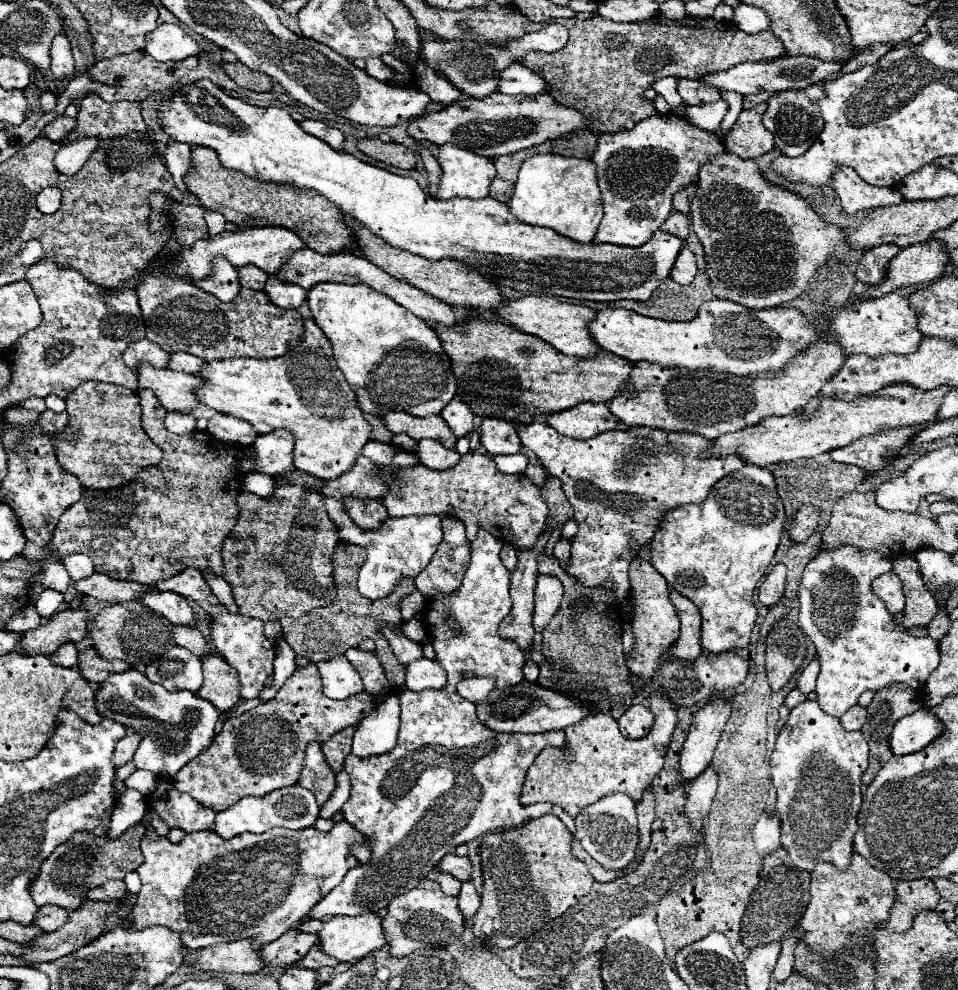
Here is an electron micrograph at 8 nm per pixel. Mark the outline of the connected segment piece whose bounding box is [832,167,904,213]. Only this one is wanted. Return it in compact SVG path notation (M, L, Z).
M840 167L832 175L832 183L846 213L856 213L862 209L876 209L884 205L896 205L904 201L896 189L872 187L864 183L852 167Z

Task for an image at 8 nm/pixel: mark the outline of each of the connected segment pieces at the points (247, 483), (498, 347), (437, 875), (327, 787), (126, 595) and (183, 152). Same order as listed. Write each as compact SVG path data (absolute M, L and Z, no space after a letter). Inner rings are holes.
M248 473L242 479L242 489L244 491L250 491L250 493L262 497L262 499L264 497L266 499L272 499L274 485L276 485L276 479L274 477L268 477L264 473Z
M470 319L452 325L452 329L440 329L432 325L442 339L444 351L448 351L454 375L458 379L458 397L466 401L476 419L500 417L506 421L516 419L520 413L550 415L570 409L582 401L608 403L616 397L624 381L630 379L632 363L624 361L604 349L596 357L568 357L558 349L552 349L536 337L516 333L500 321Z
M436 867L436 869L432 869L432 871L428 873L428 879L436 879L436 881L440 883L442 891L444 891L444 893L448 893L448 895L452 895L452 897L456 897L456 895L460 893L462 883L460 883L460 881L456 881L456 879L452 879L452 877L448 877L446 873L440 873L440 871L438 871L438 867Z
M316 741L308 743L306 747L304 769L300 771L298 783L304 789L310 789L316 795L316 801L320 801L320 805L330 797L336 787L336 775L332 773L330 765L324 763L324 753L320 745L316 745Z
M94 573L92 577L74 581L74 589L82 595L90 595L96 597L98 601L108 601L108 603L132 601L138 599L144 591L156 591L150 585L140 585L134 581L114 581L104 573Z
M170 139L168 145L166 145L166 151L162 153L162 159L164 159L164 165L170 171L176 187L186 193L188 203L190 203L190 201L194 201L194 197L188 193L188 189L182 181L184 173L188 171L188 153L190 153L190 145L184 145L184 143L178 143L178 141Z

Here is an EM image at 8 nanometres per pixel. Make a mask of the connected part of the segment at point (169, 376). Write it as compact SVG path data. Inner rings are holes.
M136 365L138 389L150 389L166 411L192 411L200 405L194 391L202 385L196 375L156 369L152 365Z

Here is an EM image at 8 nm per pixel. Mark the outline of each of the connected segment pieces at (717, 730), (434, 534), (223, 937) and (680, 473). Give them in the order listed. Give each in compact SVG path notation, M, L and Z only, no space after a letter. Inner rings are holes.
M718 697L696 713L680 755L680 779L684 783L696 779L710 765L730 711L730 701Z
M325 497L325 506L332 523L338 529L339 538L346 543L362 545L368 549L368 561L362 565L358 575L358 589L368 599L380 599L392 593L402 577L416 577L436 553L442 541L440 517L438 515L418 515L418 517L388 517L378 529L360 529L343 506L331 497Z
M346 821L336 823L328 833L314 827L300 831L278 827L260 835L242 833L230 841L212 831L196 831L186 833L176 845L146 825L142 841L146 861L136 869L142 887L124 929L164 925L180 933L188 949L236 939L252 939L254 945L272 943L358 863L348 849L352 843L366 843L366 837Z
M534 421L532 425L518 427L518 435L522 445L538 455L542 465L552 477L558 477L562 489L574 509L574 519L578 521L578 533L572 537L572 551L566 573L574 577L580 585L586 587L602 587L612 591L618 603L628 597L630 581L628 581L628 565L634 559L636 551L650 543L654 529L664 511L686 505L700 503L706 499L710 487L722 479L724 475L744 467L744 461L738 457L722 457L708 459L706 455L712 449L712 441L700 435L688 433L672 433L652 427L632 427L628 431L606 431L590 439L568 439L556 433L550 425L542 421Z

